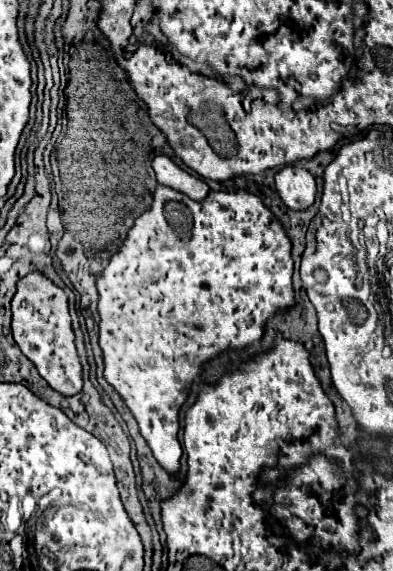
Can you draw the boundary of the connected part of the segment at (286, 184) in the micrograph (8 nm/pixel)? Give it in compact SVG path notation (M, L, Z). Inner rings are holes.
M286 165L276 173L276 189L290 209L308 209L316 199L316 181L310 171Z

